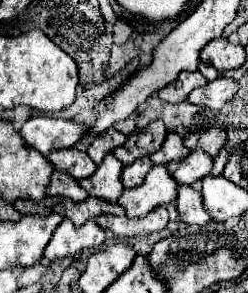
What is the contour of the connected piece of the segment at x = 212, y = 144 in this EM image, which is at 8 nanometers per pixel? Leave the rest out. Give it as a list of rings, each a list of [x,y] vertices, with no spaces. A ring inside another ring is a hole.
[[[212,126],[210,130],[202,132],[202,134],[196,134],[196,136],[188,136],[184,138],[184,144],[194,150],[194,148],[202,148],[208,156],[216,156],[222,146],[226,144],[226,130],[222,126]]]

